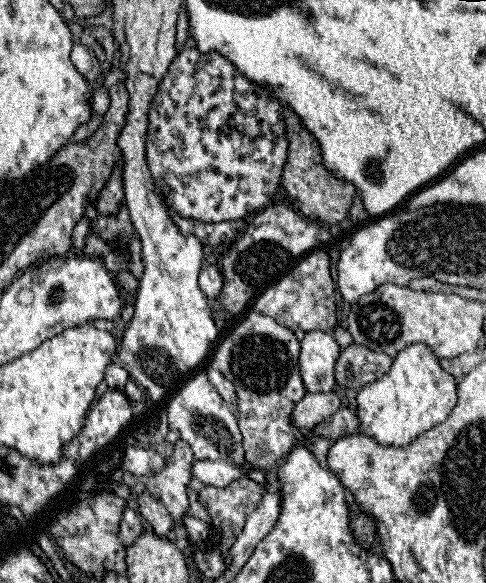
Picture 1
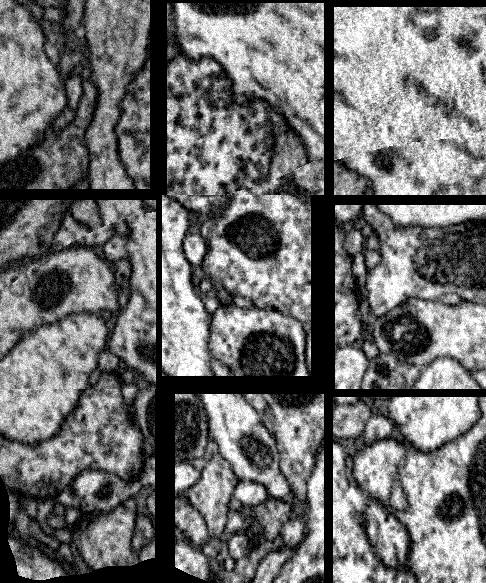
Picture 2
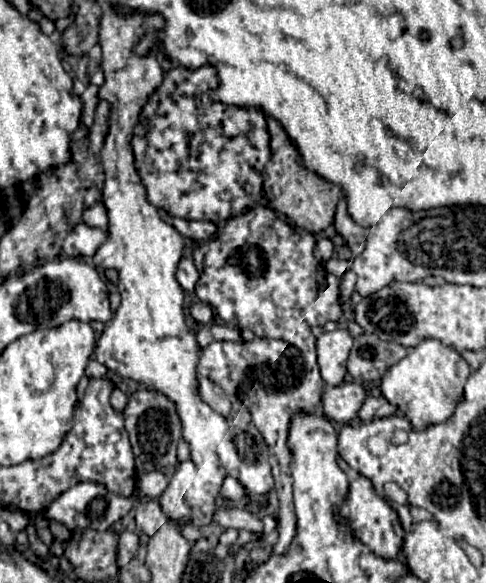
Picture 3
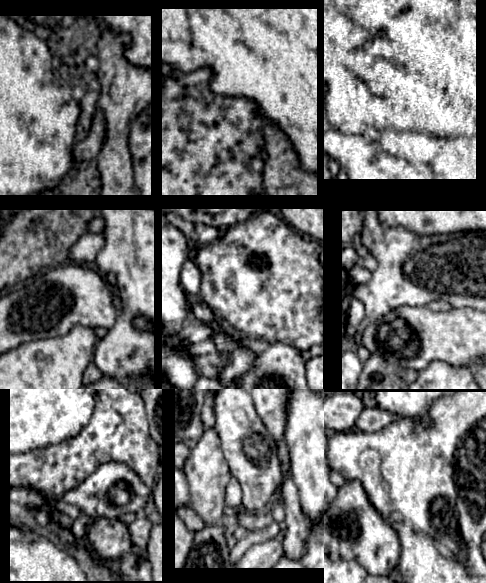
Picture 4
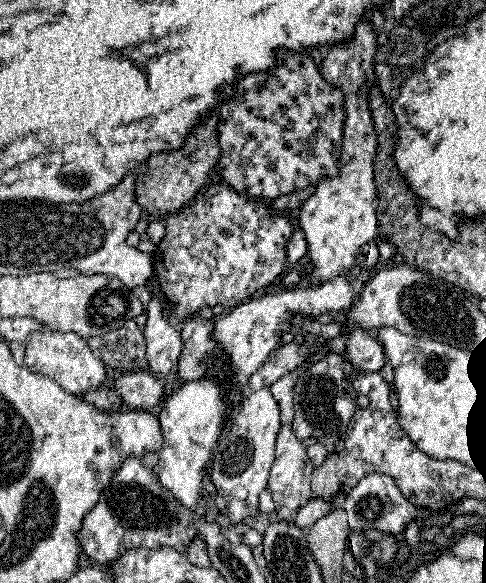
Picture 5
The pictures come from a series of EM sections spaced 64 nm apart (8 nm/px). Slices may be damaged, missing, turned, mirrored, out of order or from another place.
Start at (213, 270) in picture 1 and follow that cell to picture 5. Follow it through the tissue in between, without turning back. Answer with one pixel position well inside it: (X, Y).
(296, 246)

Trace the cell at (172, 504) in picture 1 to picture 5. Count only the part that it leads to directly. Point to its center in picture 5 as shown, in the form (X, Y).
(289, 481)

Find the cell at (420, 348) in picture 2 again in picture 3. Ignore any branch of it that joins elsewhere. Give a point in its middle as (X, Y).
(406, 312)

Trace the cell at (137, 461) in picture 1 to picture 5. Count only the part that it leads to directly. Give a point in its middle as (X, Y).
(317, 453)

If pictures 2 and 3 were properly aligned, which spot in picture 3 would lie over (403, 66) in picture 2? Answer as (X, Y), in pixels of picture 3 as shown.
(396, 66)

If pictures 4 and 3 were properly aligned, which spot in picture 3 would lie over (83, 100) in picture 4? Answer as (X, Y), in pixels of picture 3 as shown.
(86, 96)

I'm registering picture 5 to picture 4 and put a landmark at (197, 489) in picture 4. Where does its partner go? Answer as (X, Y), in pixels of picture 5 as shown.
(301, 490)

